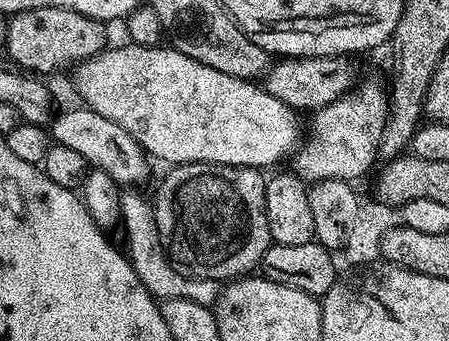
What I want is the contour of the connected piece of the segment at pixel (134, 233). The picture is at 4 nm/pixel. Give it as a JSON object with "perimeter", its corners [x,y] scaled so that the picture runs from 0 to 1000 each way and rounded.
{"perimeter":[[[272,569],[267,663],[278,666],[278,713],[287,721],[285,765],[301,789],[310,824],[318,824],[318,836],[339,859],[343,877],[352,883],[414,877],[472,903],[474,891],[483,886],[483,868],[492,862],[494,833],[479,818],[428,815],[376,768],[376,754],[359,716],[341,595],[334,587],[323,587],[314,572]]]}

